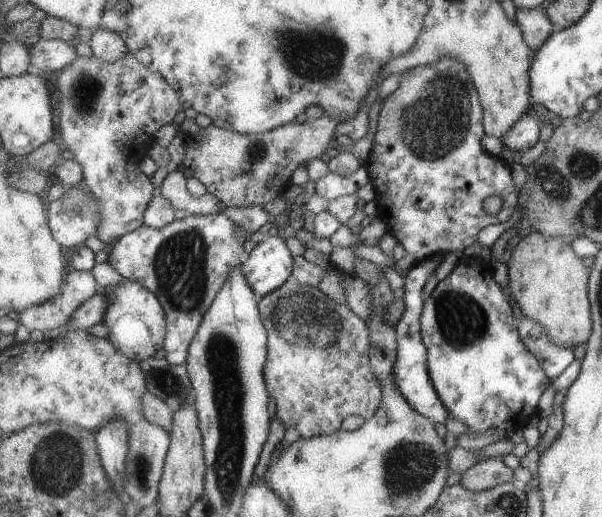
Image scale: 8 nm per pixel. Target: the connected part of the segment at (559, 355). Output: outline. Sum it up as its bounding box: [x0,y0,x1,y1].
[519,315,576,381]

